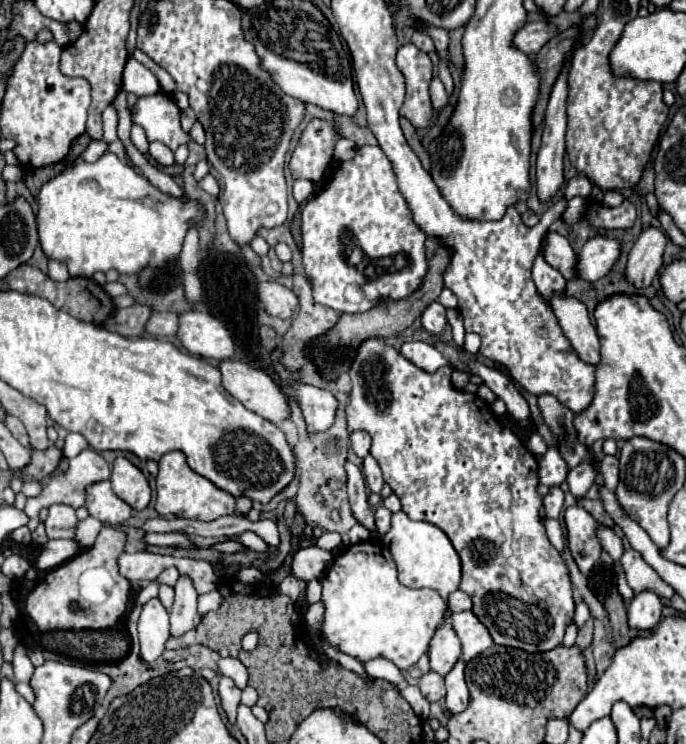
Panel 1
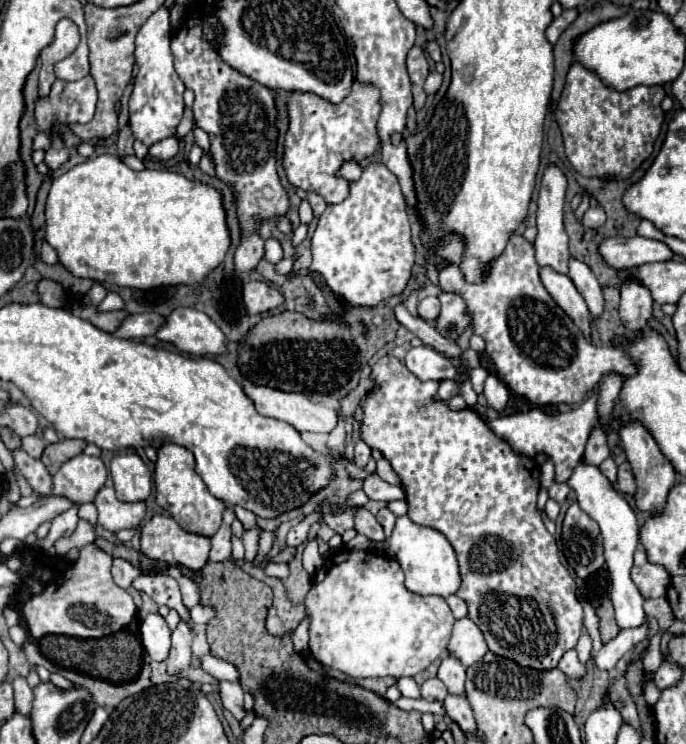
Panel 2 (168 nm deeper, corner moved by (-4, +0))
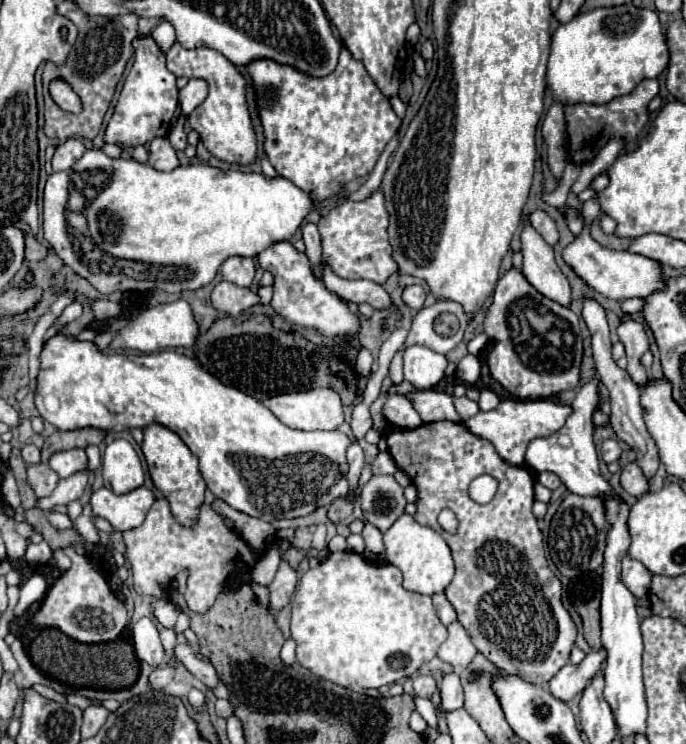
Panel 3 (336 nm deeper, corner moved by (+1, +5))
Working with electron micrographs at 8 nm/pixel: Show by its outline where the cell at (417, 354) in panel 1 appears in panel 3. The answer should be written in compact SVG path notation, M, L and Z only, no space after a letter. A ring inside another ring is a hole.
M412 345L404 351L404 379L416 389L430 389L444 377L448 361L444 355L434 353L422 345Z

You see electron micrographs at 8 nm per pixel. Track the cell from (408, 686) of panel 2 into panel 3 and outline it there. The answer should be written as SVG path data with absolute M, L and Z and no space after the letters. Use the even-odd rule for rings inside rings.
M414 695L414 703L416 703L416 711L426 719L426 723L428 723L430 727L436 727L436 709L434 709L432 701Z

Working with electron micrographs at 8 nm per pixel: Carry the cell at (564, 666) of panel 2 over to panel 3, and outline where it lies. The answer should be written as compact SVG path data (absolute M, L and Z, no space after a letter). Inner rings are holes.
M598 649L598 651L590 651L582 663L572 665L566 663L548 683L550 693L560 699L560 701L570 701L574 699L578 693L582 693L582 689L590 683L590 679L600 671L600 665L606 661L606 649Z

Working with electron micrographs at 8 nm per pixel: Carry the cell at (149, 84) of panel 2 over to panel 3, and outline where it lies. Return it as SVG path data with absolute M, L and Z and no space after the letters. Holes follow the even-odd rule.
M142 35L134 39L134 63L120 91L114 115L106 127L104 141L122 147L146 145L154 137L166 137L170 131L170 121L178 107L178 87L176 75L168 71L166 57L152 35Z

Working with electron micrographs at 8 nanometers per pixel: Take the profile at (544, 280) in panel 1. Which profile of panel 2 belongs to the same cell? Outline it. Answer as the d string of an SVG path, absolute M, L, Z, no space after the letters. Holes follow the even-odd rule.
M549 166L543 174L539 200L537 200L537 238L535 238L535 258L539 266L551 266L561 274L567 274L569 264L569 238L563 228L563 200L565 200L567 178L557 166Z

